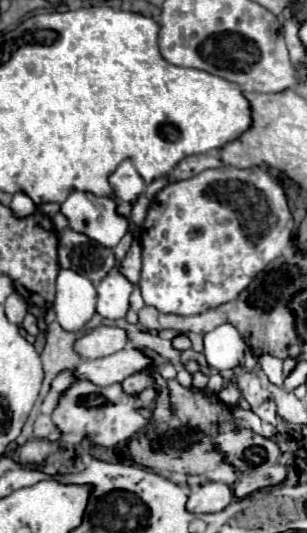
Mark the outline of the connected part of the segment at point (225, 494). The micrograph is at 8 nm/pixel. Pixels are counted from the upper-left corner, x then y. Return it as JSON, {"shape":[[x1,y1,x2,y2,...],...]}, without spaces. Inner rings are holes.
{"shape":[[206,482,188,496,186,508,194,514,214,514,224,510,234,500,234,492,228,484]]}

